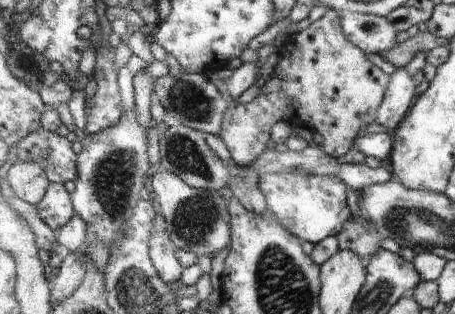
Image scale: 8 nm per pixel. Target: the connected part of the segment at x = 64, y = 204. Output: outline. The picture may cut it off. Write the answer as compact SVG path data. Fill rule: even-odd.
M51 184L47 194L45 194L45 200L39 202L37 208L39 208L39 216L55 232L65 228L73 220L73 216L75 216L73 194L69 194L63 184Z

